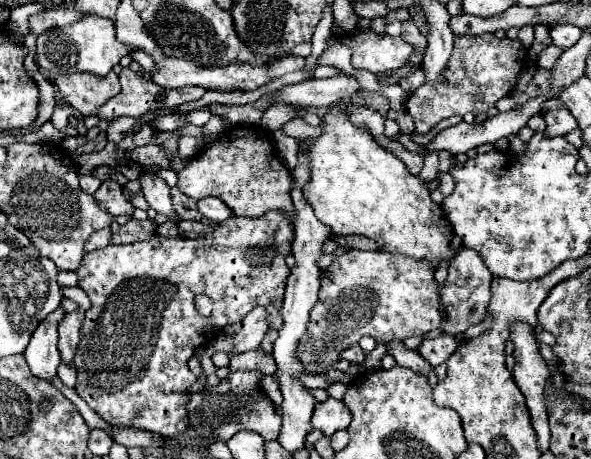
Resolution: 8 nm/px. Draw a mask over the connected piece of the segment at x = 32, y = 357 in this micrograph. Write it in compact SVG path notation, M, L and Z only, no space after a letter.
M56 308L40 326L34 330L28 348L24 350L24 358L30 366L30 372L42 380L54 380L56 368L60 364L58 350L58 320L64 316L62 308Z

